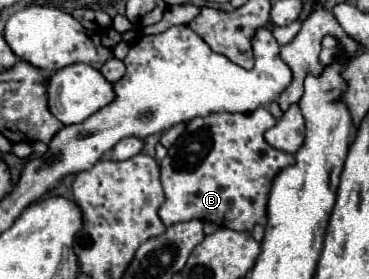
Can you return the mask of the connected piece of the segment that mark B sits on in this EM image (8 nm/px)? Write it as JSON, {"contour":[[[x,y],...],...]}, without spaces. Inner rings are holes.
{"contour":[[[259,107],[251,113],[211,113],[207,117],[195,117],[187,123],[187,133],[183,133],[171,147],[169,147],[169,153],[167,157],[161,161],[161,183],[163,183],[163,189],[165,189],[165,203],[161,205],[159,209],[159,217],[163,219],[165,225],[173,225],[173,223],[183,223],[183,221],[191,221],[191,219],[199,219],[199,221],[209,221],[209,223],[215,223],[219,227],[227,227],[227,229],[233,229],[233,231],[251,231],[257,223],[259,225],[265,225],[267,221],[267,197],[269,197],[269,189],[271,189],[271,181],[273,177],[285,169],[287,165],[293,165],[293,155],[289,153],[283,153],[283,151],[277,151],[273,149],[269,143],[265,143],[263,139],[263,133],[275,125],[275,117],[265,109],[265,107]]]}

